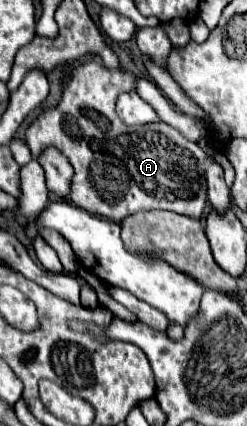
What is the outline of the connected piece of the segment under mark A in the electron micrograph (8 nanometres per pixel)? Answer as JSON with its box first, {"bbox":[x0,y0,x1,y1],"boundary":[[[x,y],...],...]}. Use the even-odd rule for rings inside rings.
{"bbox":[26,61,208,223],"boundary":[[[96,61],[76,65],[58,105],[38,115],[26,131],[32,157],[38,159],[40,149],[56,147],[74,167],[70,187],[72,205],[114,223],[142,209],[166,209],[200,219],[206,207],[204,171],[208,155],[170,125],[148,123],[142,125],[142,131],[124,125],[114,105],[118,95],[126,91],[136,91],[132,73],[110,73]],[[86,173],[94,187],[86,187]]]}

